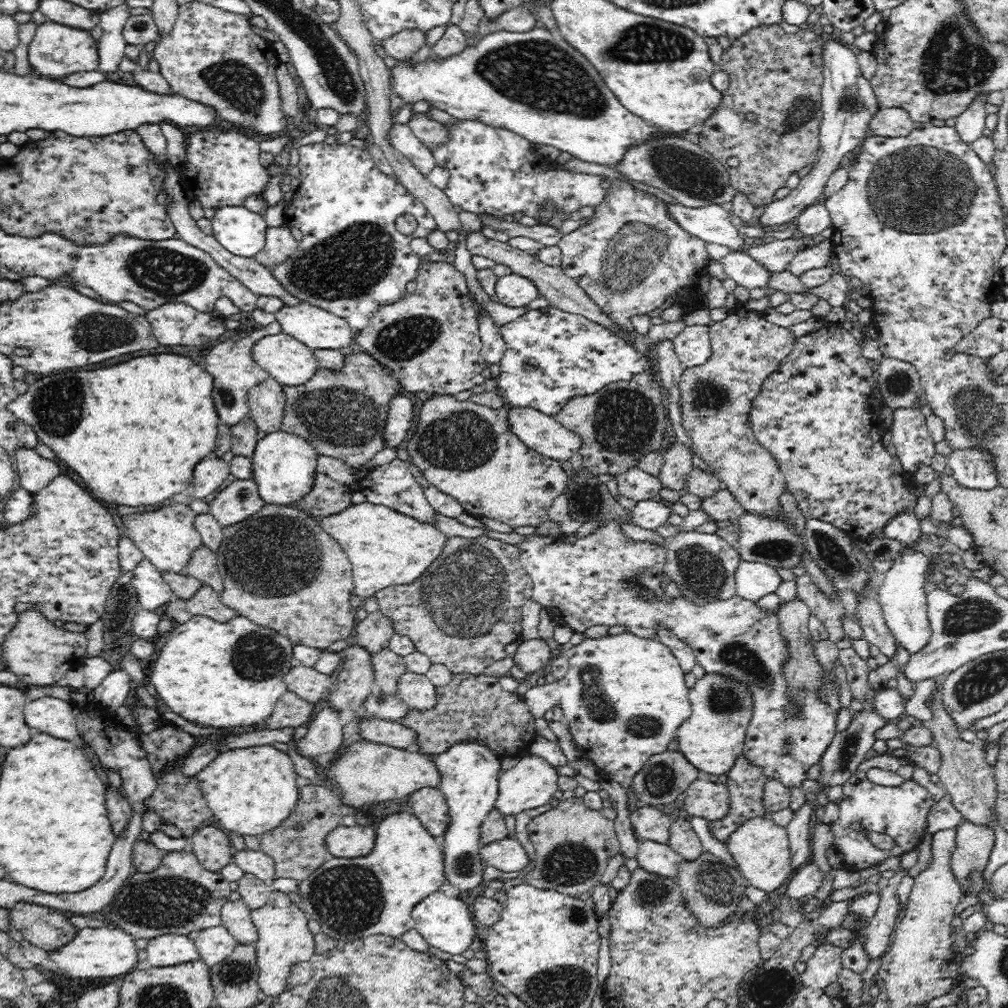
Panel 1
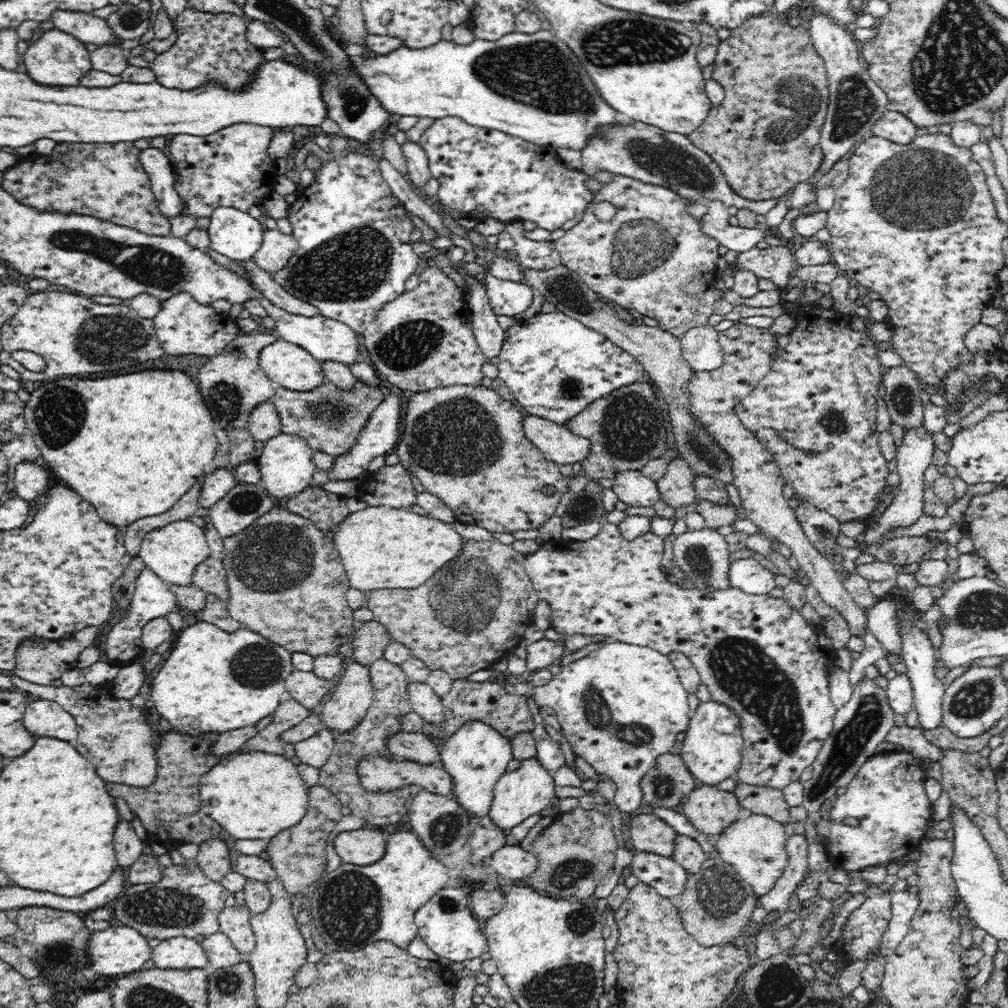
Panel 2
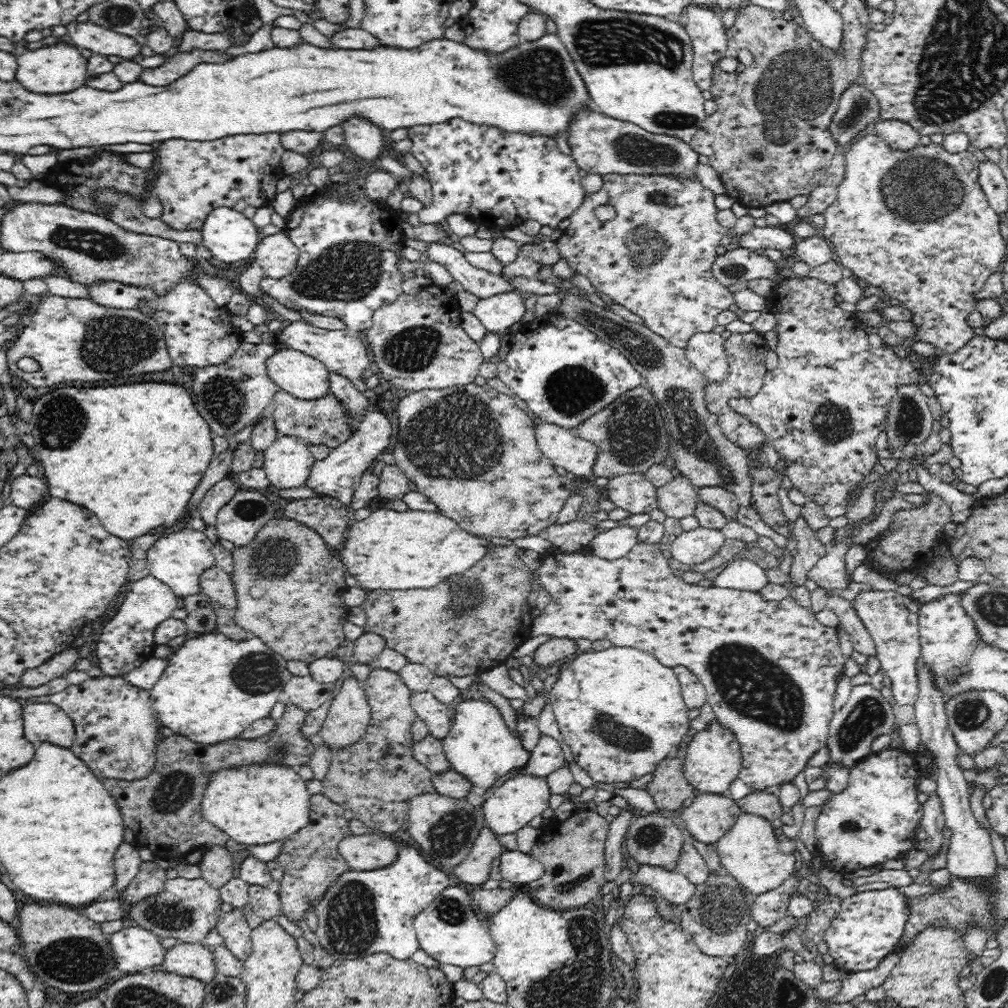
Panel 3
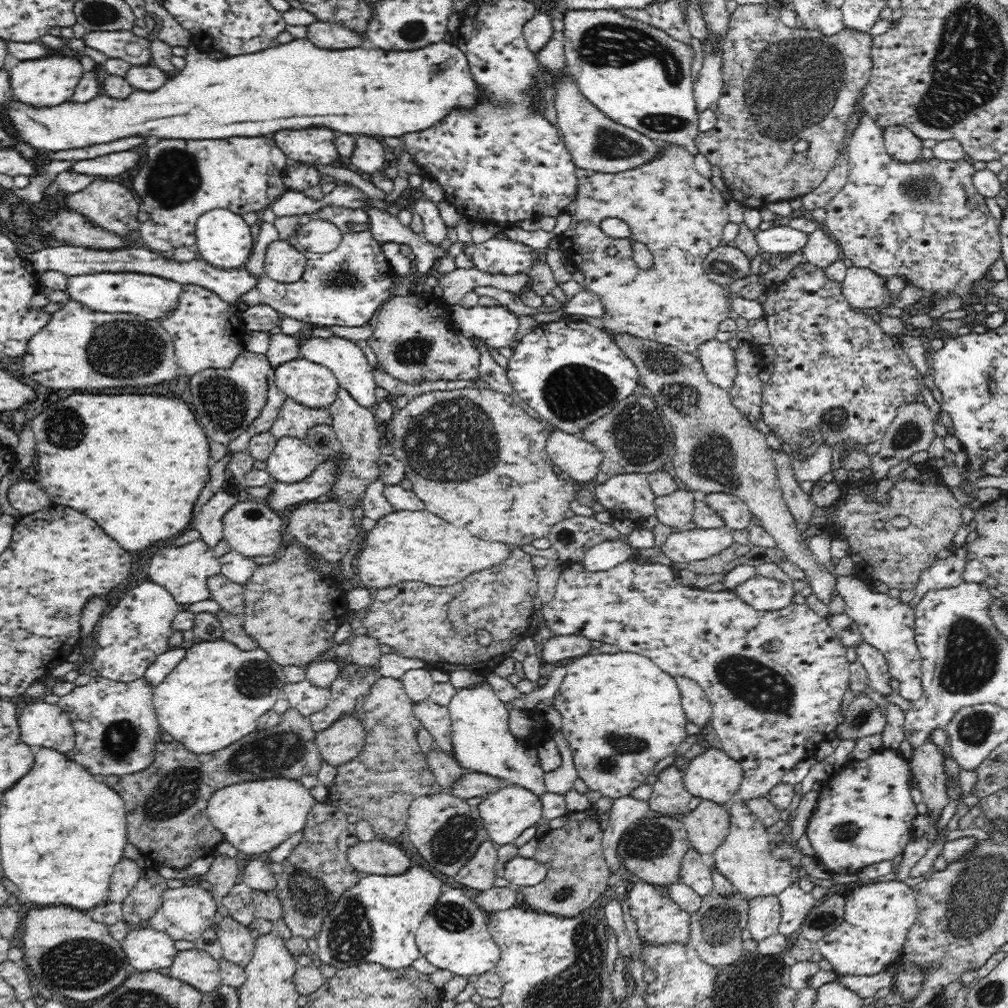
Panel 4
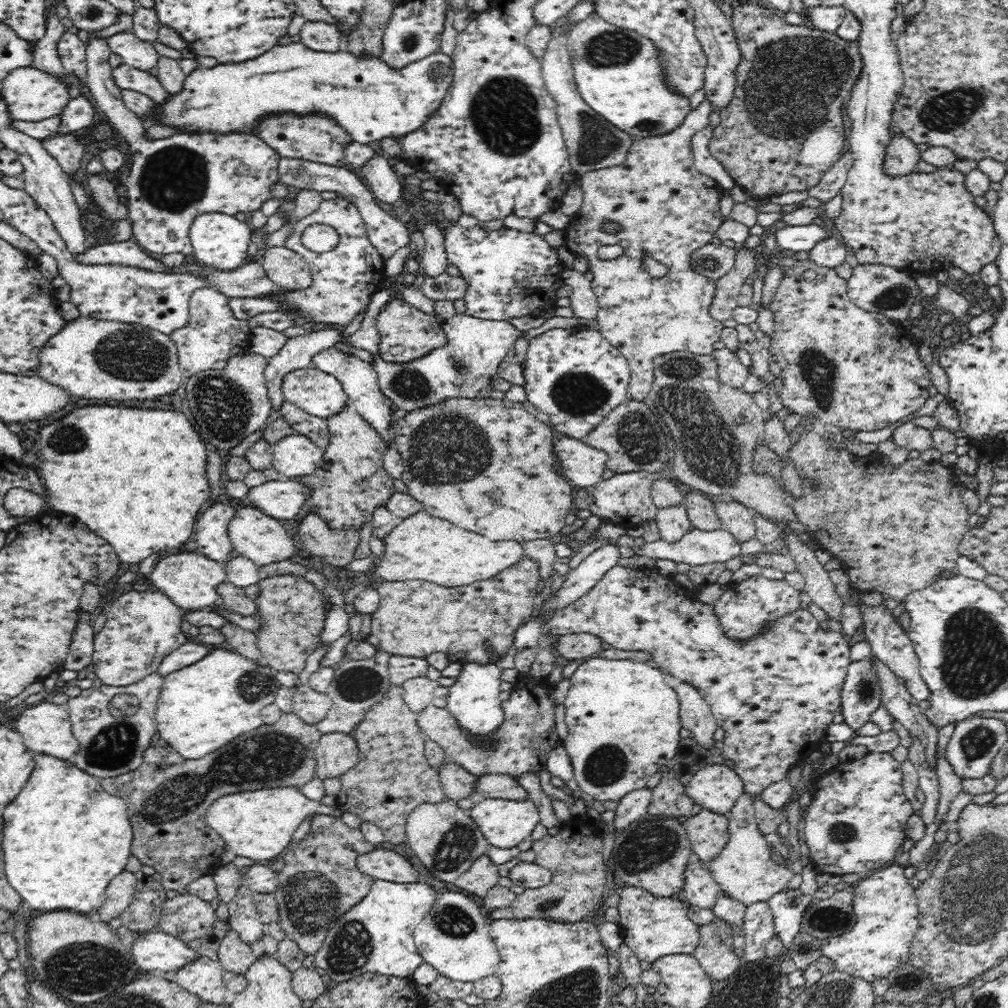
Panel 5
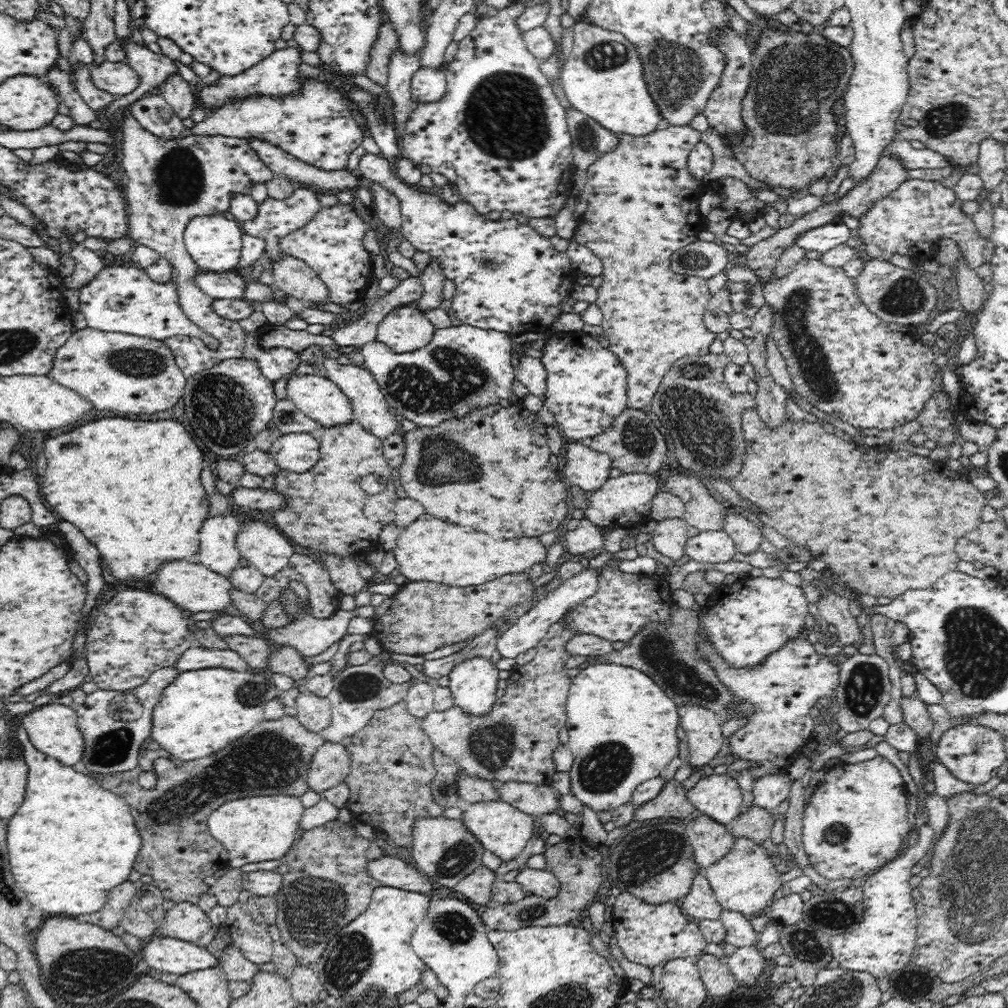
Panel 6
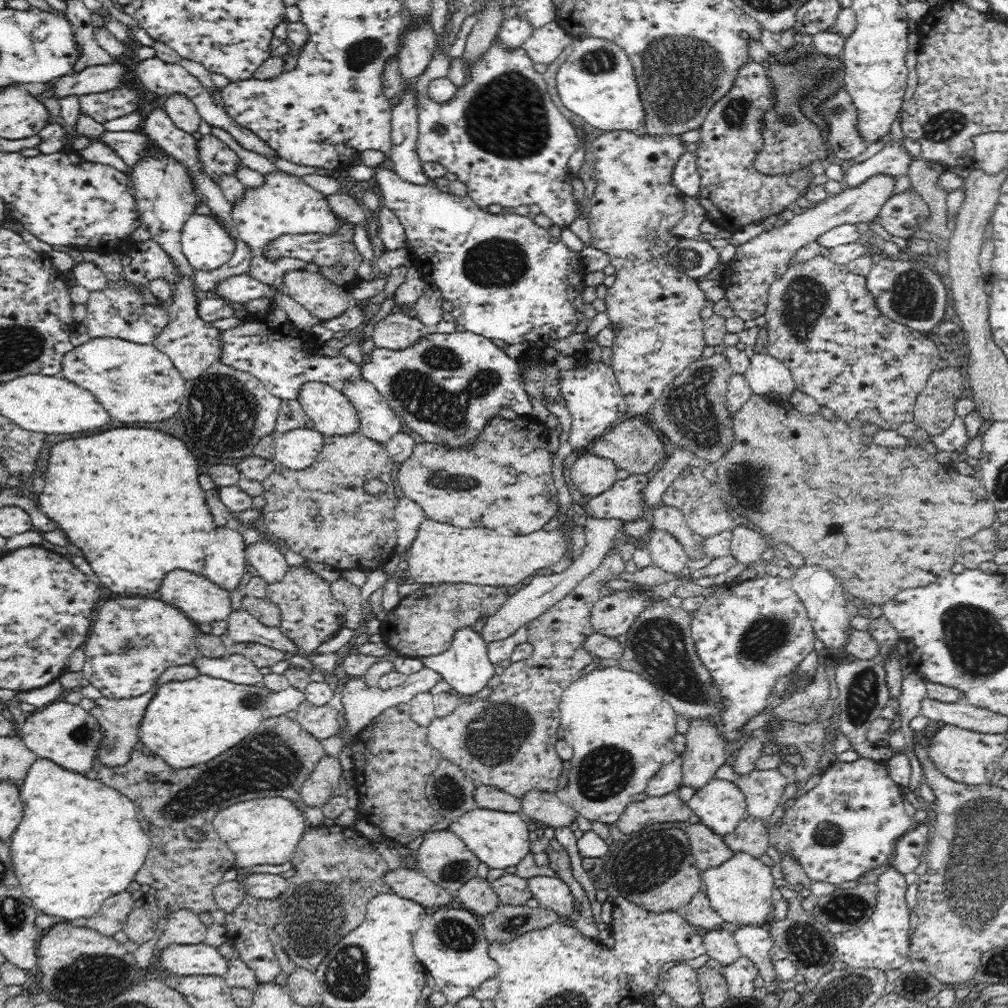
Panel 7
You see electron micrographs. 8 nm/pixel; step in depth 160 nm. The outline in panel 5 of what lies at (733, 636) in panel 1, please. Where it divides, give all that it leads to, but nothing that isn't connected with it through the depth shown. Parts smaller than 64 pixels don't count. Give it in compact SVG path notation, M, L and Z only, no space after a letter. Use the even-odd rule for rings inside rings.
M616 565L604 574L594 585L594 588L591 588L586 595L581 596L580 600L556 611L548 620L546 626L550 627L551 634L558 634L560 637L567 634L593 634L600 637L603 642L608 642L617 652L632 652L634 650L649 652L653 656L654 665L664 673L678 676L684 683L690 682L693 687L700 689L706 694L704 698L709 702L718 726L725 730L724 746L717 761L720 760L720 763L722 763L725 760L732 760L735 764L736 774L742 779L744 792L758 798L760 792L766 786L786 779L786 774L792 766L806 762L810 758L810 754L818 751L819 745L825 740L825 731L832 724L832 718L834 718L836 710L840 709L842 684L844 684L844 678L846 678L848 665L851 663L848 638L836 633L831 626L821 625L810 611L800 609L788 616L780 617L763 635L758 635L749 641L734 641L724 635L712 606L712 604L706 604L700 600L696 602L696 599L692 597L692 590L680 585L671 576L662 575L656 568L632 569Z

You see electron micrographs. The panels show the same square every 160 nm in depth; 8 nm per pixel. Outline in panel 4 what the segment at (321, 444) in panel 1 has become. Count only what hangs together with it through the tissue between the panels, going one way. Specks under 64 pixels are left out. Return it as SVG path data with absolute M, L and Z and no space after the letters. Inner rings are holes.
M288 399L278 414L270 432L278 440L288 437L305 439L310 429L315 425L331 427L331 417L328 409L308 408Z

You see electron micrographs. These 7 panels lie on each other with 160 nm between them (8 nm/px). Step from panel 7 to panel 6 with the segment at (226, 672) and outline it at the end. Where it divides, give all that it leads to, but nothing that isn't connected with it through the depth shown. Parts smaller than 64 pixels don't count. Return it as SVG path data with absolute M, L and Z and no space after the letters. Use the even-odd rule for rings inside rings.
M202 644L189 648L175 664L180 672L200 670L205 668L232 669L236 672L252 671L249 664L237 653L229 648L214 650Z

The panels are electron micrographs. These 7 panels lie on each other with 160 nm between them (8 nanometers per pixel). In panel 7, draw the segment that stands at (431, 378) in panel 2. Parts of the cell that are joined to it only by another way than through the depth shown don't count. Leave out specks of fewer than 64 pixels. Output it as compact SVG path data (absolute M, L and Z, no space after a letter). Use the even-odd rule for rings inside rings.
M398 309L375 324L371 339L374 346L393 351L416 344L428 333L428 327L408 309Z

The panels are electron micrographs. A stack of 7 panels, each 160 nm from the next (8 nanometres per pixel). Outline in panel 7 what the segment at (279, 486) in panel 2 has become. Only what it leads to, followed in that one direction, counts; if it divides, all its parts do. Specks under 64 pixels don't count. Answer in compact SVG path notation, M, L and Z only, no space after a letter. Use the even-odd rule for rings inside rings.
M298 428L284 433L275 431L271 435L271 438L275 443L275 462L290 469L290 471L298 471L305 470L315 464L318 455L322 452L322 448L324 447L326 436L313 429Z

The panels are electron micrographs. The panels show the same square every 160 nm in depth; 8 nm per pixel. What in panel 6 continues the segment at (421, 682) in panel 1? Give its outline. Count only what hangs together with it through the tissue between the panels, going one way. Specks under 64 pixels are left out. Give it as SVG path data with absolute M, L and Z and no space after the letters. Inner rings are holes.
M574 604L568 608L558 622L554 622L548 632L542 636L536 644L536 656L526 664L516 665L510 671L508 688L504 696L496 698L490 712L482 716L474 716L464 712L459 706L454 705L448 710L432 711L421 719L421 727L429 736L432 744L442 754L449 756L459 766L462 772L468 776L480 777L493 782L505 783L518 781L521 783L534 783L537 785L550 785L552 775L556 774L553 761L553 752L560 744L558 732L566 724L566 700L569 688L572 684L571 676L568 675L566 662L572 656L567 651L568 641L578 632L569 627L565 618L578 606Z

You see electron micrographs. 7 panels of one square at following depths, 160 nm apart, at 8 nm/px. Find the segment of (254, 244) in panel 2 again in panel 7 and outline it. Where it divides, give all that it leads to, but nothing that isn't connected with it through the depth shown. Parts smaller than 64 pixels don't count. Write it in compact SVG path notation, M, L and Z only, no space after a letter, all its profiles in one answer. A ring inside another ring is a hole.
M189 216L181 232L182 252L195 270L214 270L226 264L236 242L214 216Z

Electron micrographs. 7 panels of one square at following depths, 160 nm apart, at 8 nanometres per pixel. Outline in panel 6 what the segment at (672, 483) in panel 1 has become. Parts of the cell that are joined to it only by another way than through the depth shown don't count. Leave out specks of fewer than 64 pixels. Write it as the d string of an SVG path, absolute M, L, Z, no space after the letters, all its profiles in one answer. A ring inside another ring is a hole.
M666 519L655 526L651 543L663 557L678 561L686 554L685 547L689 538L686 535L689 524L685 519Z

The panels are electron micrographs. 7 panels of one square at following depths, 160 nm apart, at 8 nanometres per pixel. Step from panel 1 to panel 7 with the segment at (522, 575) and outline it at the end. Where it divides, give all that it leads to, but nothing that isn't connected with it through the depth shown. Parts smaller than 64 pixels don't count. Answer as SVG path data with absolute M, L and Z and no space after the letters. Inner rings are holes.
M441 583L427 588L422 588L416 592L412 592L409 596L404 596L400 600L400 604L391 611L387 611L387 618L382 621L383 640L389 649L397 652L398 656L408 656L412 658L424 658L436 656L445 650L452 642L458 628L462 626L472 626L480 616L492 616L503 604L509 596L506 594L506 587L493 587L468 583Z

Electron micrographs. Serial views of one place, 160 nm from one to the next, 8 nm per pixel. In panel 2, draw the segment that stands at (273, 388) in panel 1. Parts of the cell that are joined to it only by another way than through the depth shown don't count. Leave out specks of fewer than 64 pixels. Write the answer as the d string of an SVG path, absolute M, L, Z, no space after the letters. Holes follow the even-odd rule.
M271 401L266 402L266 404L260 404L250 414L246 428L255 441L264 444L274 438L274 436L281 434L281 421L274 404Z

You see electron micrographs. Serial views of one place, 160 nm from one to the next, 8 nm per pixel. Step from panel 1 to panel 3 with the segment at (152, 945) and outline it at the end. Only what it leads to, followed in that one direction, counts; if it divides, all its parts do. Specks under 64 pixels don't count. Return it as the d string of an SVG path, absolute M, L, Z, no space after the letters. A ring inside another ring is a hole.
M177 943L166 952L164 971L180 976L194 977L204 984L217 974L212 950L200 943Z

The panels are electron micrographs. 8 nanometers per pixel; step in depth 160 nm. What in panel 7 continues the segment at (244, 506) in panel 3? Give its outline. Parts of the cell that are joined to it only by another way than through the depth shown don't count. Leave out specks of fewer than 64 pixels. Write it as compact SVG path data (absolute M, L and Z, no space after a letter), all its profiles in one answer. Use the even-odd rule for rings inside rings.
M258 542L248 546L245 548L245 558L266 584L280 582L289 569L280 548L270 542Z

